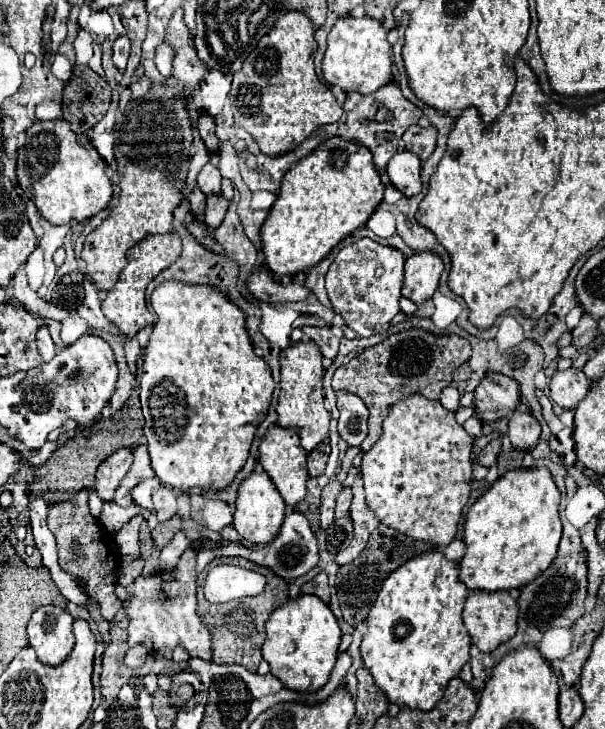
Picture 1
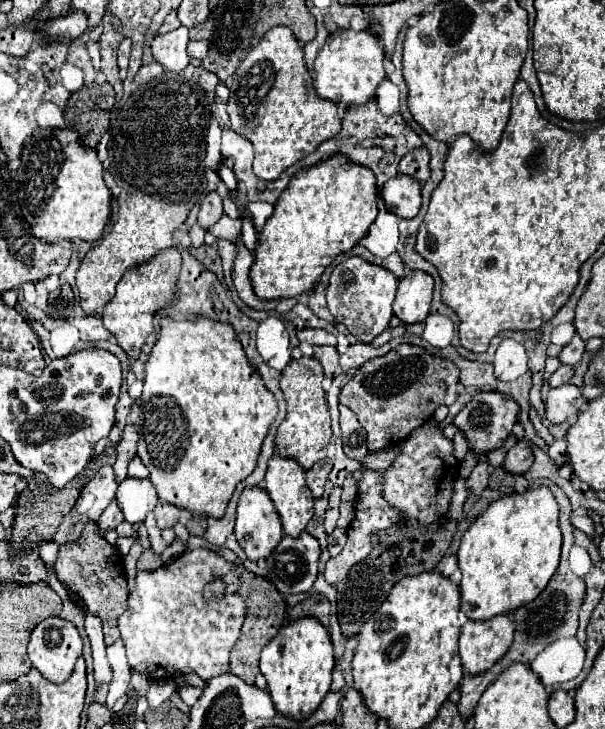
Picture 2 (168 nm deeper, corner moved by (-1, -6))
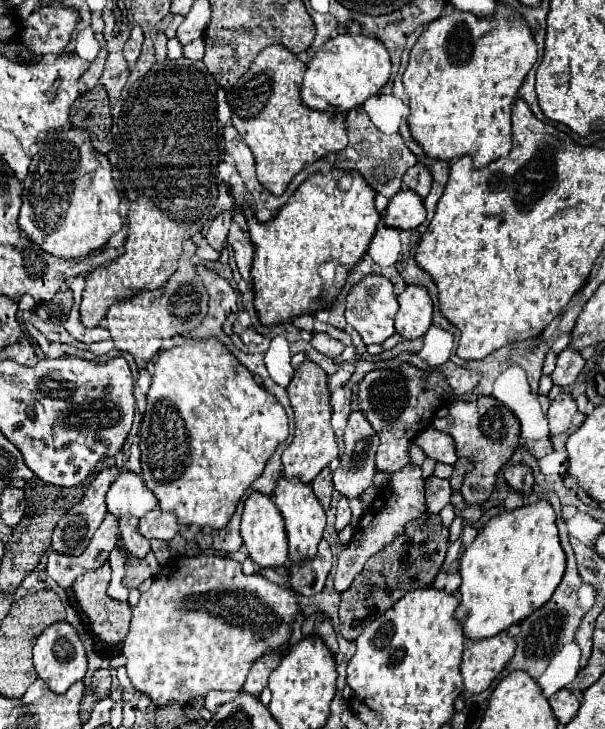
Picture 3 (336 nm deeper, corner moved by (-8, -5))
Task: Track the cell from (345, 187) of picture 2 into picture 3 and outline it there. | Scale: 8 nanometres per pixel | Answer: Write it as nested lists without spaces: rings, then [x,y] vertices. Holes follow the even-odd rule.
[[[332,169],[330,173],[314,173],[310,175],[296,193],[288,199],[288,203],[278,211],[270,223],[260,223],[254,217],[248,219],[250,237],[254,237],[254,261],[252,261],[252,285],[254,285],[254,309],[258,313],[258,321],[262,325],[278,325],[284,321],[292,321],[300,315],[316,315],[322,309],[330,309],[340,295],[348,273],[366,253],[376,225],[380,221],[380,213],[374,209],[374,191],[362,179],[362,175],[352,173],[354,181],[348,191],[338,189],[338,179],[344,175],[342,169]],[[324,263],[334,263],[334,279],[328,285],[322,275],[318,275],[318,267]]]

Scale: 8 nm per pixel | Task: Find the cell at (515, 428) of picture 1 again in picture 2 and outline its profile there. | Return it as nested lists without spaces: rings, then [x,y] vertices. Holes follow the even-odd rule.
[[[519,438],[515,442],[515,446],[507,452],[505,456],[505,470],[509,470],[511,474],[525,474],[529,470],[529,466],[533,464],[533,452],[531,446],[525,438]]]

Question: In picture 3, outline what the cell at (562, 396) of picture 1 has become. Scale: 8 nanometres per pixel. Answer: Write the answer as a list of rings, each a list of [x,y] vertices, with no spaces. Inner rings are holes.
[[[560,393],[548,407],[546,411],[546,419],[548,419],[548,425],[550,425],[550,435],[558,435],[558,433],[564,433],[570,429],[572,425],[572,415],[576,413],[576,403],[572,399],[570,393]]]

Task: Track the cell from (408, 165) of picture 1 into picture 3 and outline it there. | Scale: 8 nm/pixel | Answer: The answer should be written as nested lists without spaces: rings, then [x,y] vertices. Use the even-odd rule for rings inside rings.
[[[408,189],[398,191],[390,199],[386,215],[384,215],[384,223],[400,231],[412,231],[418,225],[422,225],[424,219],[426,219],[426,209],[422,205],[422,199]]]

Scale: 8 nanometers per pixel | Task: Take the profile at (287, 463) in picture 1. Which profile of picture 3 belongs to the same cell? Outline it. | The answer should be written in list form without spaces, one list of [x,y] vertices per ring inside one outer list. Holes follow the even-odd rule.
[[[278,479],[278,487],[272,495],[272,501],[276,503],[278,511],[284,517],[286,523],[286,535],[288,535],[288,549],[290,549],[290,561],[292,563],[304,563],[306,559],[314,559],[316,547],[322,541],[324,525],[326,525],[326,513],[320,507],[316,495],[312,493],[310,485],[300,483],[300,479]]]

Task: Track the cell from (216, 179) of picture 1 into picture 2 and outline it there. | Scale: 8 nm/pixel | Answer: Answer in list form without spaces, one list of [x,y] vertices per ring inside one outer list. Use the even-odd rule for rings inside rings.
[[[213,190],[213,192],[209,192],[209,194],[203,198],[197,220],[199,220],[199,224],[207,230],[209,226],[213,226],[213,224],[221,218],[221,214],[223,214],[221,196],[219,196],[219,192],[217,192],[217,190]]]

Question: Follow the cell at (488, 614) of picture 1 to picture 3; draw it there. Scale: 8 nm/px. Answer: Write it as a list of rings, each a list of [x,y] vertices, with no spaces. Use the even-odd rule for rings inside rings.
[[[506,631],[482,641],[472,641],[464,651],[460,667],[464,679],[462,697],[468,699],[488,689],[490,683],[500,675],[500,671],[512,659],[514,651],[516,651],[516,641]]]

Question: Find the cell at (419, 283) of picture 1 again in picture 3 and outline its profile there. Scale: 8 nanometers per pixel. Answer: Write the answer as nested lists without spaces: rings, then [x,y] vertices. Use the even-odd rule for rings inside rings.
[[[408,285],[402,295],[398,295],[398,313],[394,317],[394,329],[404,339],[422,337],[432,323],[432,299],[424,287]]]

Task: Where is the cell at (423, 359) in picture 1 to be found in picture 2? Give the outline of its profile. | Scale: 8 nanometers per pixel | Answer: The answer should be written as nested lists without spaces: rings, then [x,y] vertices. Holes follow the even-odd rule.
[[[401,344],[385,356],[365,362],[355,376],[341,388],[339,402],[349,406],[367,430],[369,452],[383,450],[401,442],[411,430],[427,422],[437,406],[451,406],[457,400],[457,366],[421,346]]]

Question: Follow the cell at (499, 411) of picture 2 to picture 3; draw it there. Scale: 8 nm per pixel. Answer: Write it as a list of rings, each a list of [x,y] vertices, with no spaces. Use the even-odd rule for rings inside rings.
[[[478,397],[476,401],[454,399],[448,409],[448,417],[434,419],[434,427],[442,433],[448,433],[454,439],[456,457],[466,457],[474,463],[474,469],[464,475],[462,497],[468,505],[482,505],[494,491],[496,475],[510,461],[518,447],[520,423],[510,413],[510,409],[494,397]]]

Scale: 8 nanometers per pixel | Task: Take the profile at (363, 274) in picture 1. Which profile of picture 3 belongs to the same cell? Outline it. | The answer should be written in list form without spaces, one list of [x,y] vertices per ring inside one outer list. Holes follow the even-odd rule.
[[[368,275],[358,285],[352,287],[346,299],[346,321],[360,333],[366,345],[384,343],[390,335],[394,335],[394,315],[398,311],[398,301],[394,295],[392,283],[382,275]]]

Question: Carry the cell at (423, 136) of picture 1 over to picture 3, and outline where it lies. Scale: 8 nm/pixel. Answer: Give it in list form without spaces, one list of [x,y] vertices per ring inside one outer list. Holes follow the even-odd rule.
[[[414,165],[412,169],[408,169],[404,173],[404,189],[412,189],[416,195],[420,195],[422,199],[428,195],[430,185],[432,185],[432,177],[428,173],[428,169],[424,165]]]

